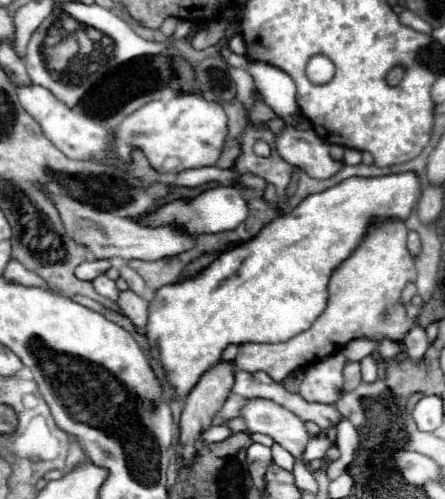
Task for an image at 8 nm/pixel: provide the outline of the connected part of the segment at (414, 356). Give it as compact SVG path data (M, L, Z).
M413 325L409 329L409 333L405 335L403 339L403 347L407 351L407 357L413 361L413 363L419 363L427 349L429 349L429 341L427 341L427 335L425 335L425 329L419 327L419 325Z

